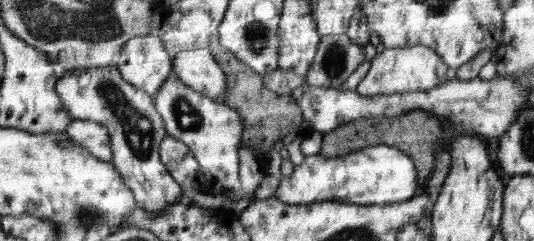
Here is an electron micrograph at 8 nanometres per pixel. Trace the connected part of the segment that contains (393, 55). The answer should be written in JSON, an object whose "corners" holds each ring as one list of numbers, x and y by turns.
{"corners":[[406,46,405,48,385,49,370,61,371,69,357,85,356,92,363,97,386,96,391,94,429,91,457,77,457,71,451,69,433,49,429,47]]}

